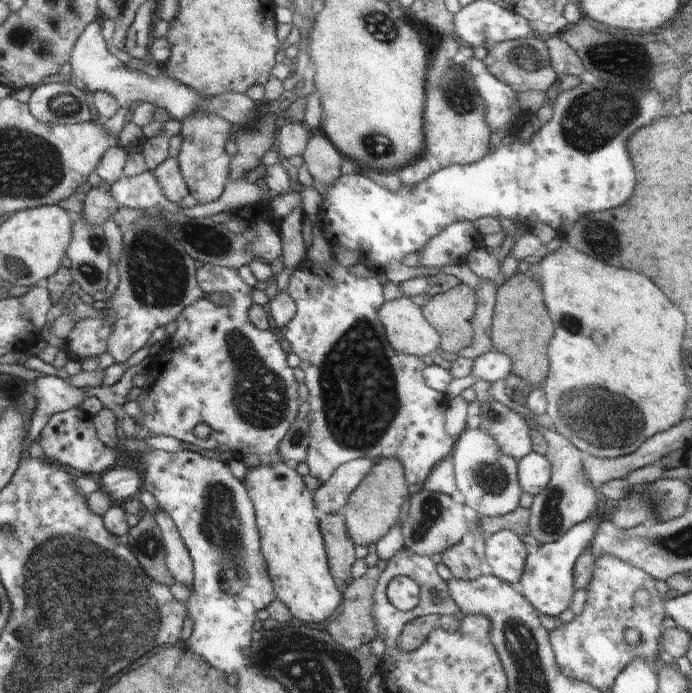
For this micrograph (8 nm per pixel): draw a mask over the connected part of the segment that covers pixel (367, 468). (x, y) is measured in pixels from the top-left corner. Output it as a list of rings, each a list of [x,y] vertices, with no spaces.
[[[361,458],[354,459],[337,468],[327,482],[323,482],[314,491],[314,500],[321,514],[342,513],[350,493],[362,482],[373,469],[375,461]]]

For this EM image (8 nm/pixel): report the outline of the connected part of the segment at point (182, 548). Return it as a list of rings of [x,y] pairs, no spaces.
[[[160,510],[154,515],[163,536],[168,572],[175,582],[178,581],[190,589],[195,582],[195,572],[189,549],[186,548],[185,541],[182,540],[181,533],[169,513]]]

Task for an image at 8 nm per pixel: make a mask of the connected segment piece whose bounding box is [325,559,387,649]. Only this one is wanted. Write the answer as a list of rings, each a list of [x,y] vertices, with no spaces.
[[[381,559],[373,567],[368,567],[366,573],[352,584],[344,587],[344,600],[341,611],[326,624],[325,631],[345,649],[357,649],[363,644],[370,643],[377,637],[375,625],[375,610],[373,605],[374,591],[380,574],[386,568],[386,561]]]

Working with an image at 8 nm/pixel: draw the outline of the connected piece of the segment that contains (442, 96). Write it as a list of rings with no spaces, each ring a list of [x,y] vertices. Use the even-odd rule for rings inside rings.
[[[458,72],[456,80],[454,80],[454,74],[448,74],[446,84],[442,84],[438,88],[428,88],[427,85],[425,124],[426,152],[438,160],[442,169],[450,165],[471,165],[477,163],[480,159],[484,159],[489,154],[491,130],[485,121],[485,104],[475,89],[473,79],[464,72]]]

